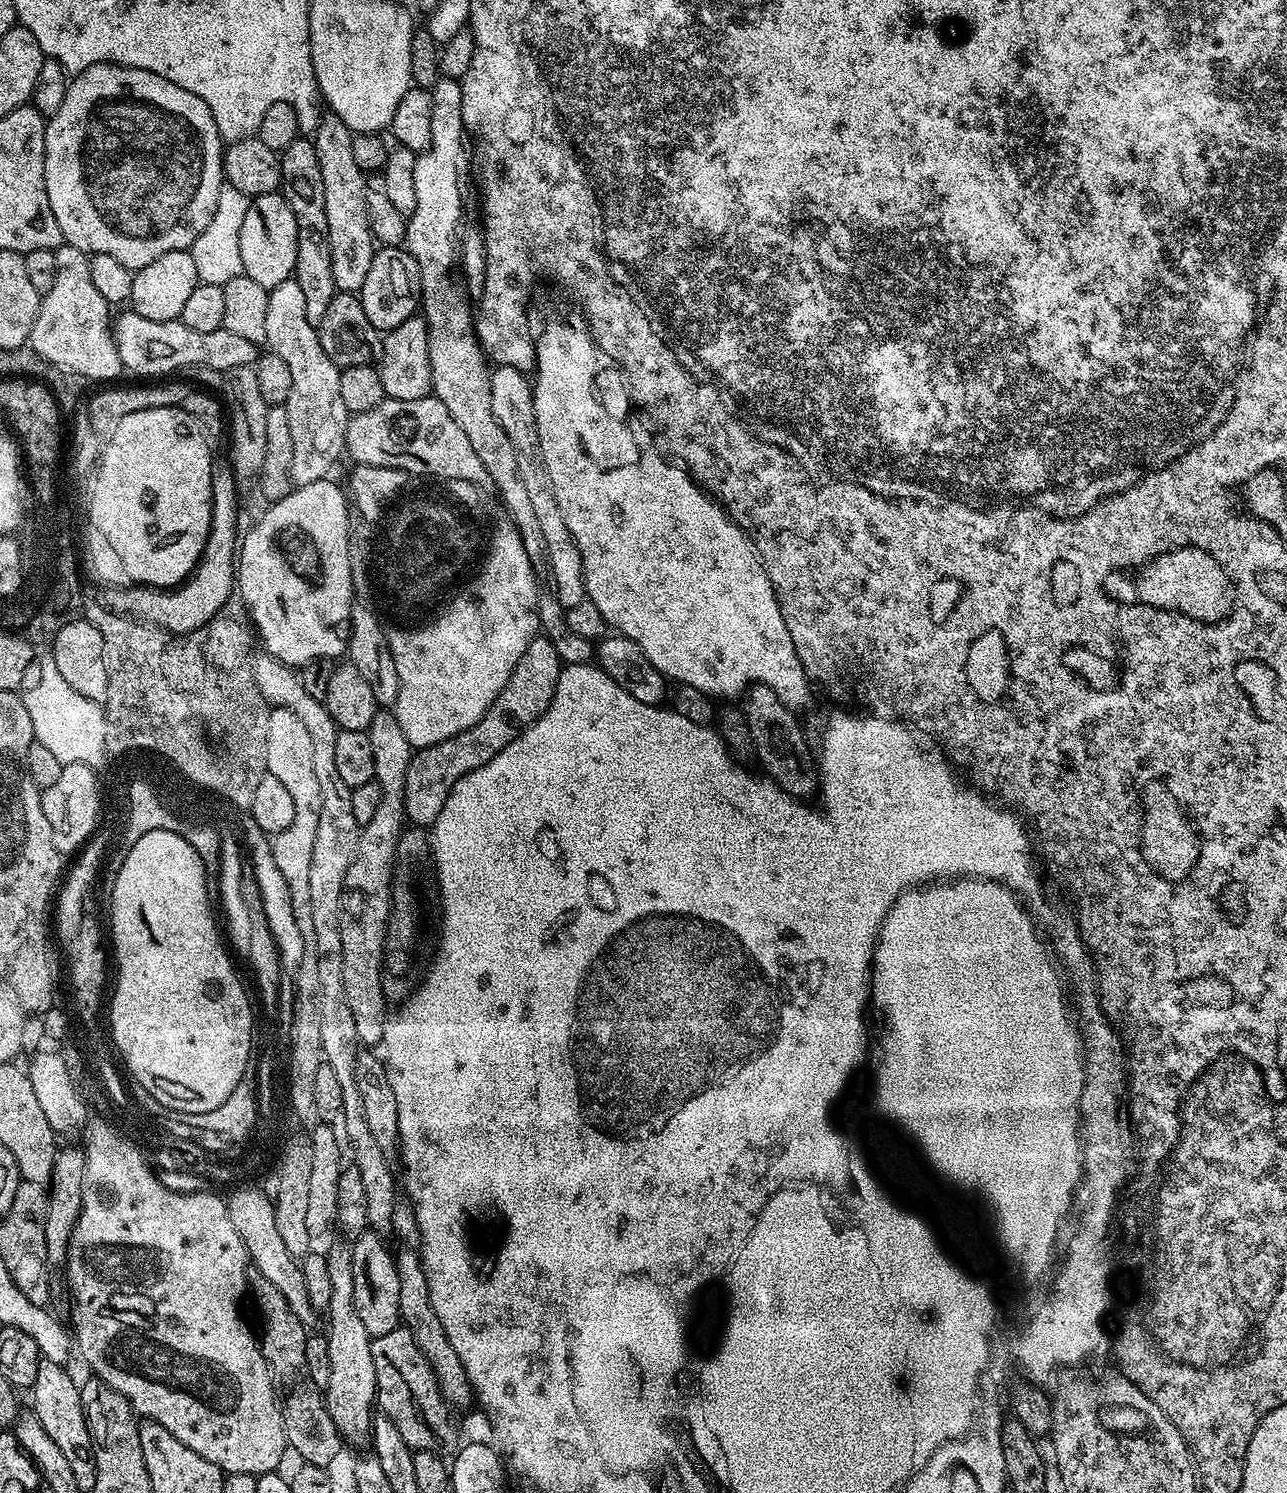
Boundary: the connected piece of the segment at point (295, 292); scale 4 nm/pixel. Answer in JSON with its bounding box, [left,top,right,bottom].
[266,278,350,486]

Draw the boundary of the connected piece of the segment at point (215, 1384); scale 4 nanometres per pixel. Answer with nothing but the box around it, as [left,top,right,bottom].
[66,1124,288,1477]

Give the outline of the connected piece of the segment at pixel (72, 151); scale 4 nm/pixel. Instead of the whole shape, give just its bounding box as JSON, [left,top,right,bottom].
[44,63,226,270]

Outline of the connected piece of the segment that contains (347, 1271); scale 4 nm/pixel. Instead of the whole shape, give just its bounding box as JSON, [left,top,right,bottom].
[326,1239,376,1445]

